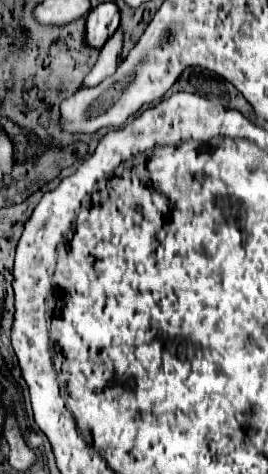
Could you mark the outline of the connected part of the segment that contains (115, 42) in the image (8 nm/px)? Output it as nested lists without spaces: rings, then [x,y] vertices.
[[[117,30],[107,40],[107,44],[103,46],[103,50],[99,52],[99,60],[93,66],[93,70],[85,76],[85,80],[83,80],[85,88],[93,88],[93,86],[101,84],[107,76],[115,74],[115,70],[117,70],[117,66],[121,62],[121,44],[123,44],[123,32]]]

